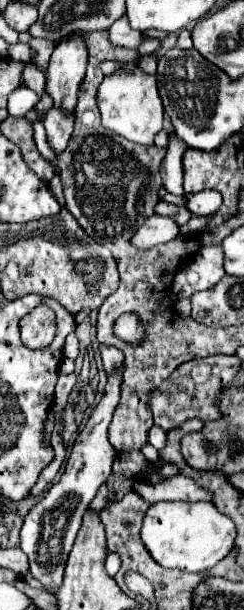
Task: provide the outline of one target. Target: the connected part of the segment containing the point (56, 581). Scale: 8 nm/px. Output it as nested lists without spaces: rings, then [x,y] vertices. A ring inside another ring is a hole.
[[[123,367],[119,369],[119,373],[115,377],[109,377],[101,403],[93,409],[89,423],[81,429],[81,433],[75,439],[75,445],[73,445],[71,455],[65,465],[65,473],[61,475],[59,483],[51,485],[51,489],[45,493],[45,497],[29,511],[29,515],[25,517],[23,529],[21,529],[21,549],[29,557],[31,575],[39,583],[43,583],[43,587],[49,593],[59,591],[67,555],[69,555],[75,535],[81,527],[81,517],[83,517],[85,509],[89,507],[89,503],[93,501],[101,483],[105,483],[107,477],[111,475],[115,449],[107,441],[107,427],[111,423],[111,413],[115,411],[115,403],[119,403],[121,373],[123,373]]]

